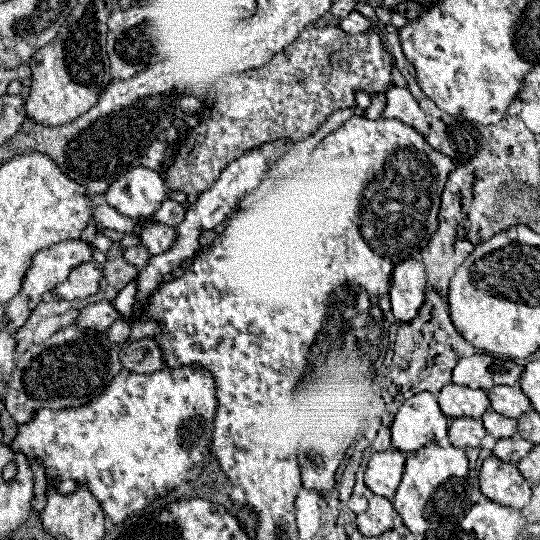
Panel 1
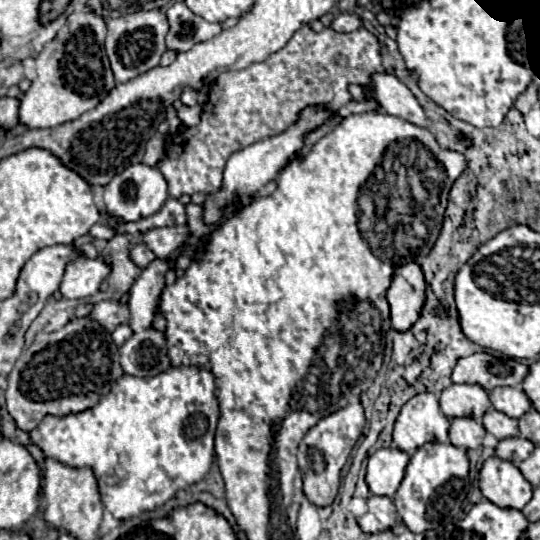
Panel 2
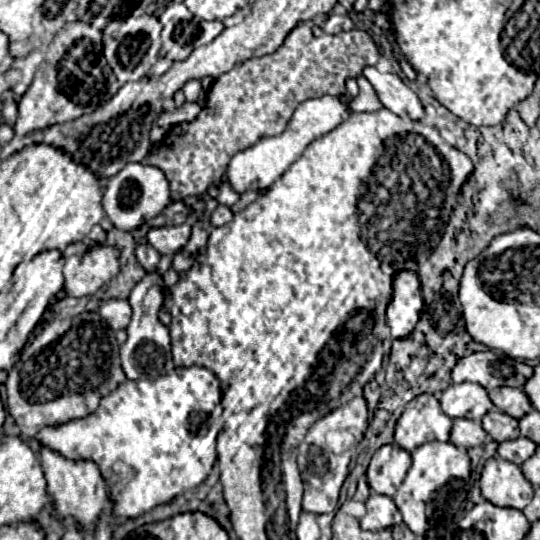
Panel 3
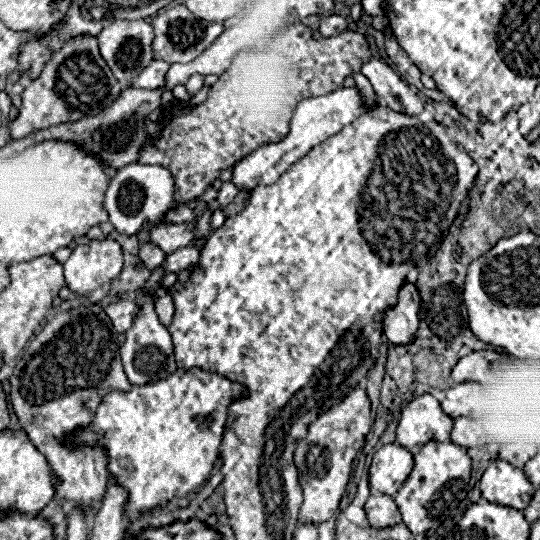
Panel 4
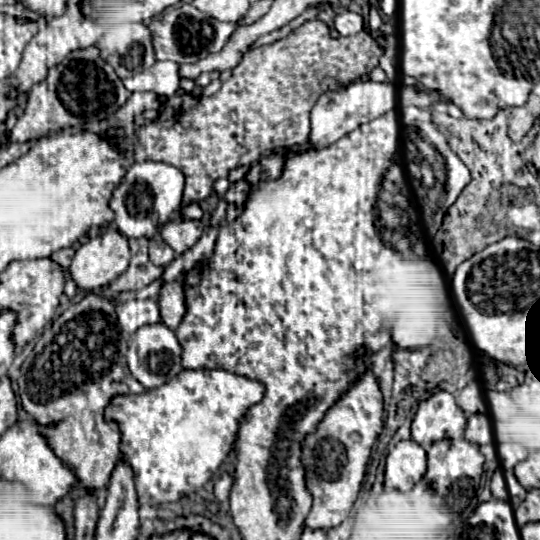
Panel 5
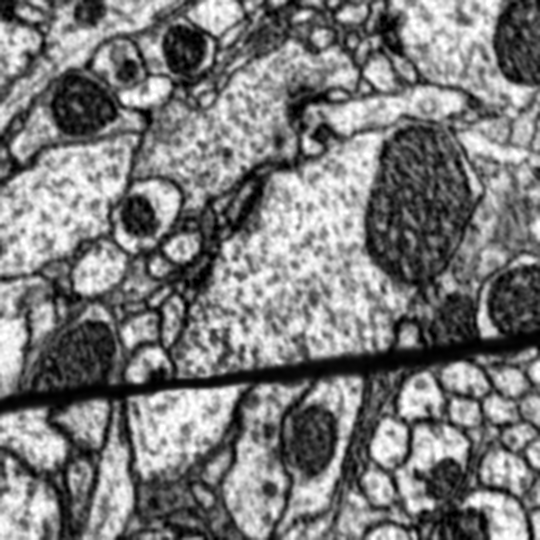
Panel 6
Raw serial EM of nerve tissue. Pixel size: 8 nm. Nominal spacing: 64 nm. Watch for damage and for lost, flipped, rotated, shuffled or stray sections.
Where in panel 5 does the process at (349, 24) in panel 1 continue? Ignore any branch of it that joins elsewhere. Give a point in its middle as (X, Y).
(346, 23)

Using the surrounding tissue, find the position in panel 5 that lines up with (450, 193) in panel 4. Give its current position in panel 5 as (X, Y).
(436, 196)

